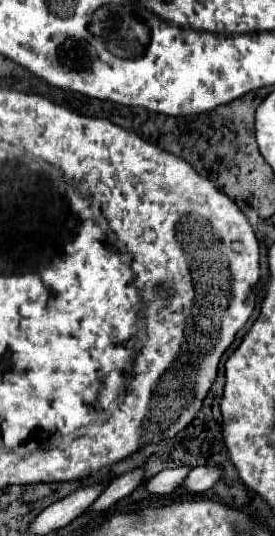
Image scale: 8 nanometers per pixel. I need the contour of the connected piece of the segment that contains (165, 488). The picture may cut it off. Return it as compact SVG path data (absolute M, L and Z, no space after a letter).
M186 466L174 468L174 470L164 470L164 472L156 474L156 476L152 476L150 480L146 480L144 488L146 488L146 492L156 494L156 496L160 496L160 494L170 494L172 490L176 490L176 486L182 482L182 478L184 478L188 472L190 472L190 468L186 468Z

